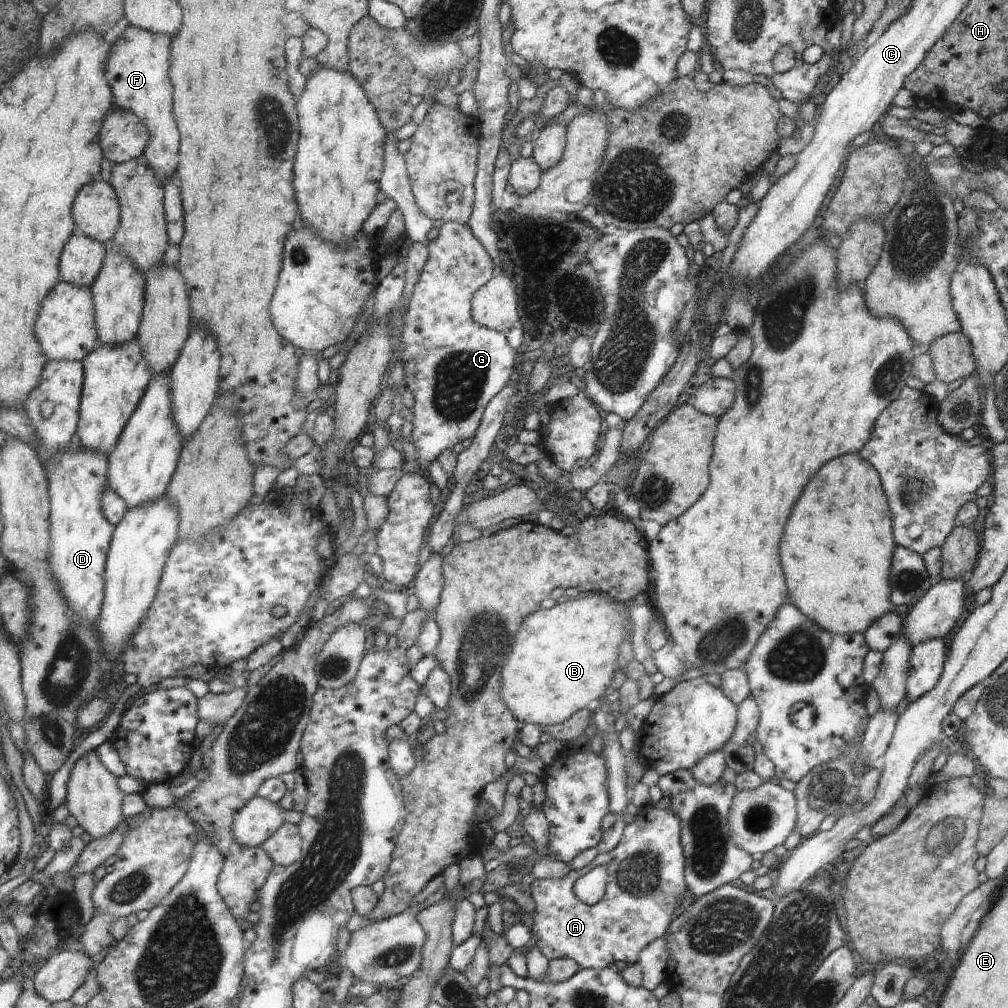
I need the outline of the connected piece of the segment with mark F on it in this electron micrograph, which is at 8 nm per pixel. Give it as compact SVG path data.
M128 23L122 27L120 37L116 38L115 54L109 60L109 84L113 86L115 92L116 106L129 110L133 114L137 114L141 120L145 120L149 124L149 130L152 134L152 140L146 150L146 158L149 166L153 166L153 170L157 170L157 175L163 180L165 178L173 178L179 169L179 156L181 156L181 132L177 130L177 120L173 114L173 82L169 76L171 70L171 52L172 41L165 34L151 34L149 30L137 28Z

